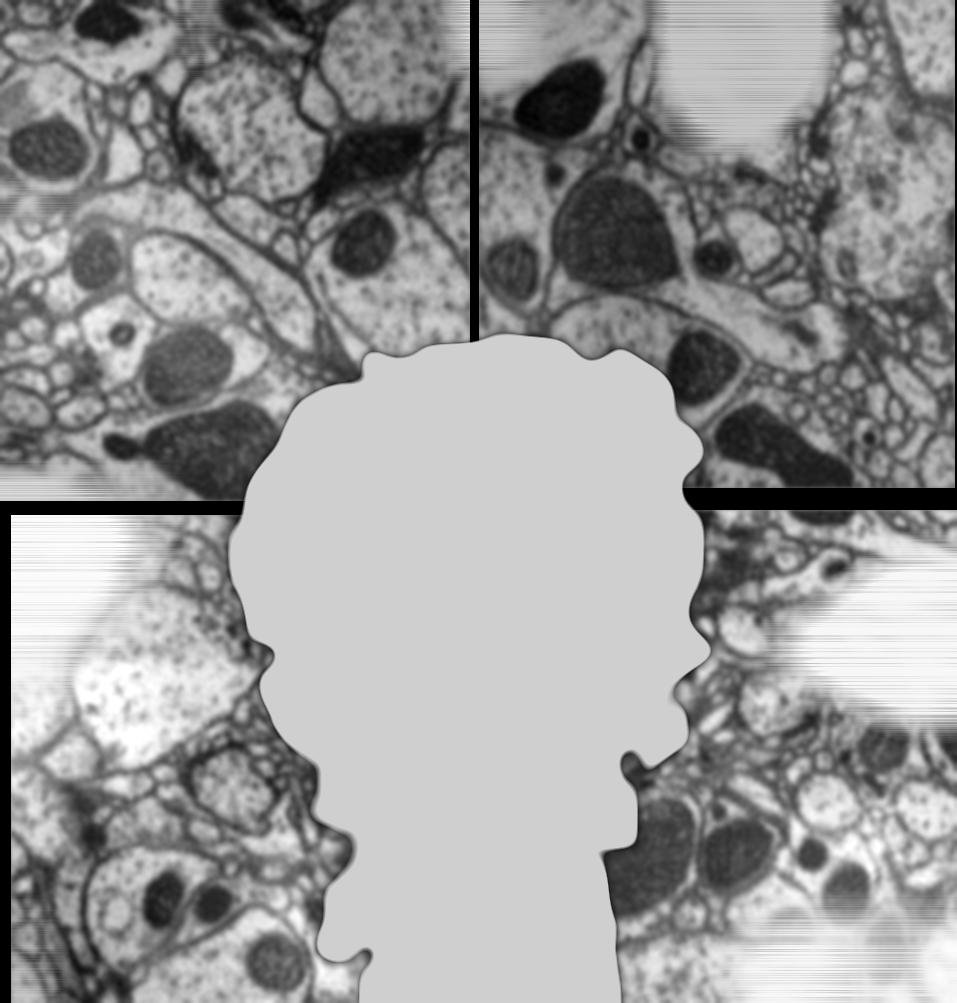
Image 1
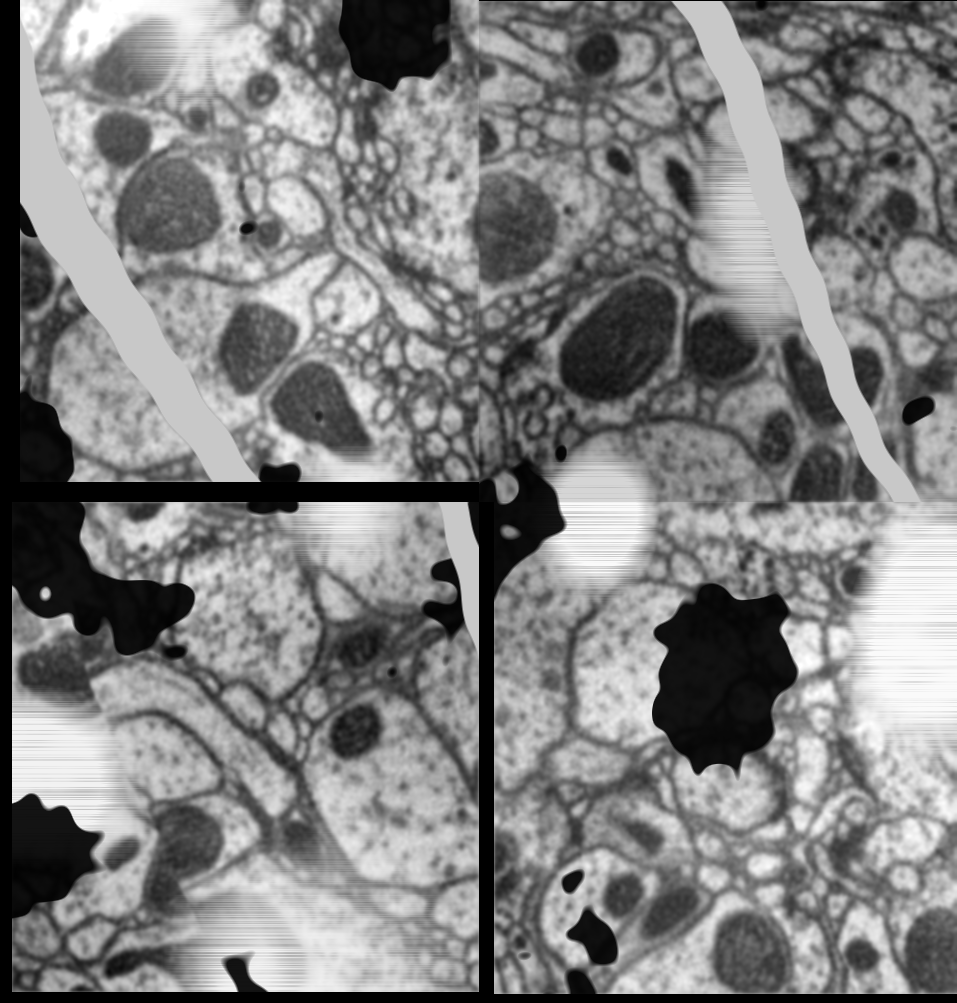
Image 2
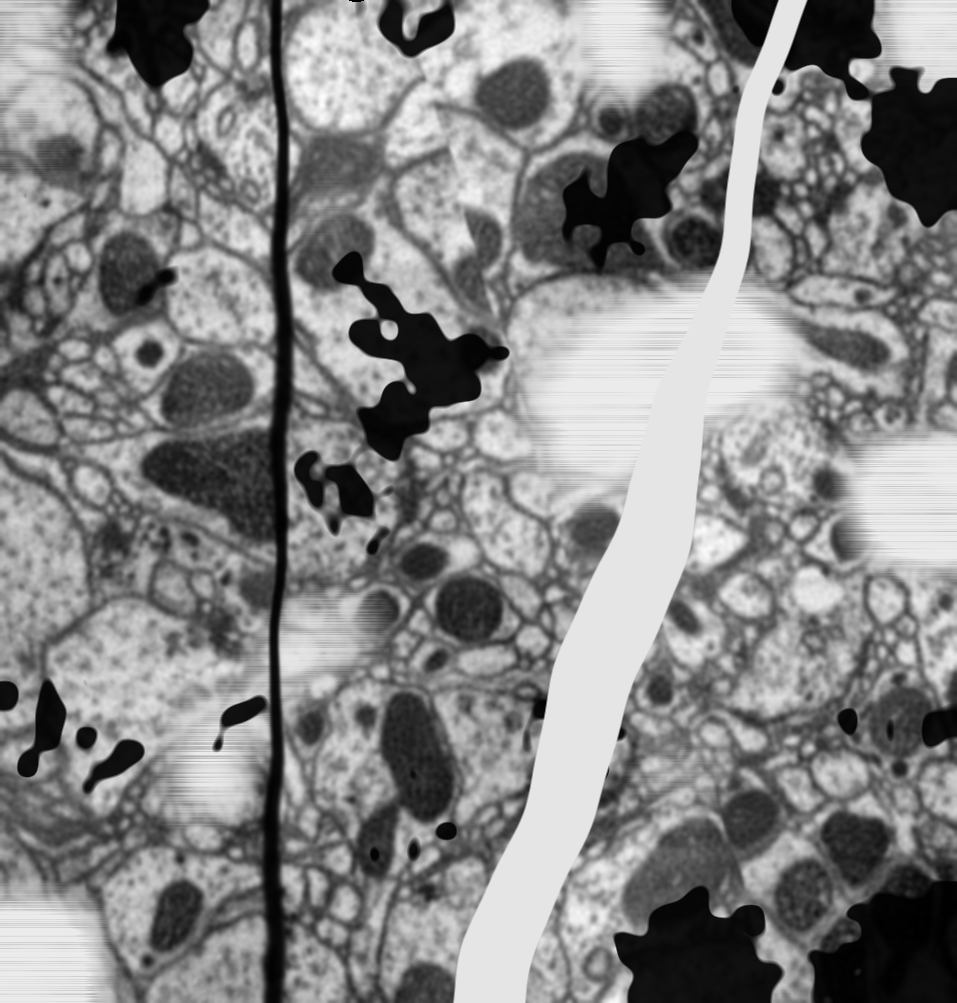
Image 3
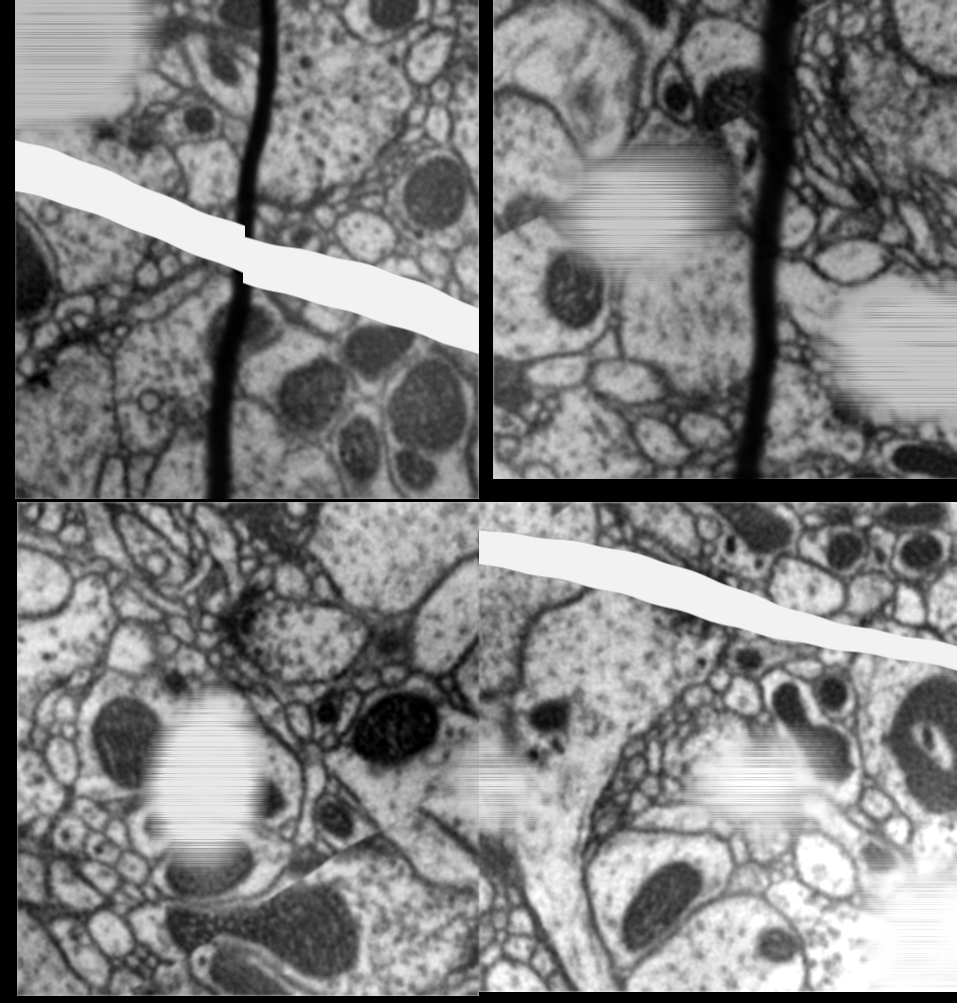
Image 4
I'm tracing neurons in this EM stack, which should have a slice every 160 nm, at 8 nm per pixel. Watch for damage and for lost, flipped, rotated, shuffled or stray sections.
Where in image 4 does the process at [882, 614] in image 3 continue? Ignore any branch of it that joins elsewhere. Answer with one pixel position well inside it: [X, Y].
[430, 56]

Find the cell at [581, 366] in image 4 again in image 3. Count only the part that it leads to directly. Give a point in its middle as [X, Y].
[450, 435]

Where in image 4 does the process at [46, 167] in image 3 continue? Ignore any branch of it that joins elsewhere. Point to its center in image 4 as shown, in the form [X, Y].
[28, 582]

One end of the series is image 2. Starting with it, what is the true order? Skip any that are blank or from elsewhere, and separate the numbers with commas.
2, 1, 3, 4

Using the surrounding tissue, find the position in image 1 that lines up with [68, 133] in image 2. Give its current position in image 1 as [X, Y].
[502, 169]

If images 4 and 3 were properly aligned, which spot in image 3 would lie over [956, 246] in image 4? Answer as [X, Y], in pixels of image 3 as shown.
[934, 282]

